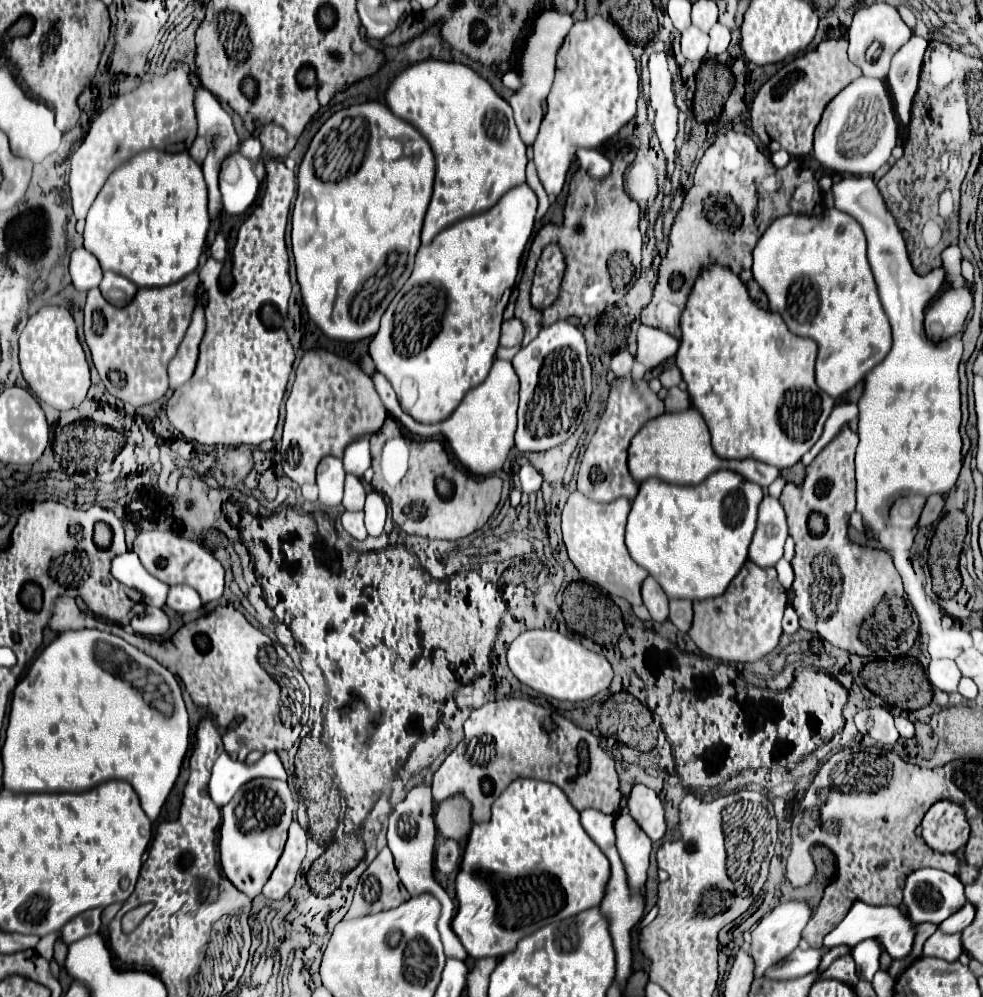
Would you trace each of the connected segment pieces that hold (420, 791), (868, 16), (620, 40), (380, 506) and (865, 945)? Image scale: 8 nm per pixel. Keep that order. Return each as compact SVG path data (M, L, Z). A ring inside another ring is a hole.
M421 784L421 786L415 786L407 792L405 800L399 802L391 816L389 816L389 830L387 830L387 842L389 842L389 848L393 852L393 858L395 858L395 866L397 866L397 872L399 872L399 878L403 882L403 886L407 888L407 892L411 896L419 896L419 894L433 894L443 910L441 910L441 918L437 922L437 928L439 928L439 934L441 934L441 942L445 946L445 956L447 958L457 958L457 960L465 960L467 958L467 952L465 948L461 946L459 938L455 936L455 932L451 930L451 918L453 918L453 900L451 896L437 884L435 876L433 876L433 854L435 854L435 824L433 824L433 798L431 798L431 786L427 784Z
M873 4L873 6L865 6L861 10L855 12L853 16L853 24L849 28L849 60L853 64L857 64L863 70L863 76L871 76L871 78L887 78L889 72L889 64L893 54L911 38L911 30L909 26L901 20L897 8L889 6L889 4ZM879 40L881 42L881 56L875 62L867 62L865 60L865 50L869 48L871 42Z
M603 16L575 22L557 54L555 84L533 144L533 162L549 200L561 192L577 148L601 148L633 120L637 96L637 64L623 32Z
M369 492L365 502L365 526L371 536L379 536L385 526L387 504L379 492Z
M865 940L851 950L851 956L861 972L863 980L873 980L873 974L879 970L879 956L881 944L875 940Z

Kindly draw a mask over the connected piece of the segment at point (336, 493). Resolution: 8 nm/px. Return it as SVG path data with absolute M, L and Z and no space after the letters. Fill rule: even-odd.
M335 456L323 458L317 468L319 502L325 506L339 506L343 498L343 480L345 480L343 462Z

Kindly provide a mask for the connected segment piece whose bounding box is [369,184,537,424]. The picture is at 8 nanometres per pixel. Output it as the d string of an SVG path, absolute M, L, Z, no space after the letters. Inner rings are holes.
M521 184L507 192L491 210L451 224L431 244L417 250L413 274L385 310L381 328L369 344L375 368L391 382L401 408L417 422L445 420L461 404L463 396L487 378L499 346L503 310L515 286L521 254L533 232L535 210L535 192Z

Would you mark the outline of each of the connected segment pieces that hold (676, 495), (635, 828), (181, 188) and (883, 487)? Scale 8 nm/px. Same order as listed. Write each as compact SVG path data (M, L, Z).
M719 470L713 472L703 484L697 486L677 486L667 484L657 478L649 478L641 484L639 494L633 500L633 508L627 520L625 544L631 558L649 570L649 574L661 584L669 598L689 598L705 600L721 596L729 582L739 574L741 566L747 560L747 548L751 544L755 524L757 524L757 506L763 500L763 488L743 480L737 472Z
M621 814L615 820L615 834L617 834L619 854L627 870L629 888L633 894L639 894L641 886L647 880L651 840L629 814Z
M143 150L121 164L103 184L95 202L89 208L85 224L85 248L97 256L103 270L117 272L137 286L167 286L191 274L205 248L209 230L207 186L201 166L191 160L189 152Z
M843 178L831 186L833 202L837 210L853 216L867 236L867 256L879 288L879 298L889 316L893 328L893 348L881 364L877 364L865 378L865 392L859 398L859 446L855 456L857 466L857 512L863 516L865 528L881 532L887 526L887 502L895 494L947 494L959 476L961 470L961 410L959 410L959 376L957 366L961 360L963 344L957 336L947 338L947 342L931 342L923 330L923 308L933 300L933 296L943 286L943 268L921 276L913 270L903 234L887 210L881 192L877 190L873 178Z

